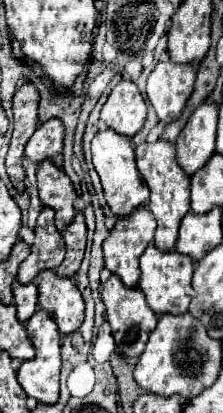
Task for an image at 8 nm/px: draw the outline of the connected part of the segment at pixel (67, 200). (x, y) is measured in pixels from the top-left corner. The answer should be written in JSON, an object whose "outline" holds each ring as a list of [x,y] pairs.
{"outline":[[[48,160],[38,164],[36,176],[38,176],[40,200],[44,206],[48,206],[56,212],[56,228],[60,232],[64,232],[76,214],[74,186],[72,186],[70,178],[62,172],[62,168],[56,168]]]}

